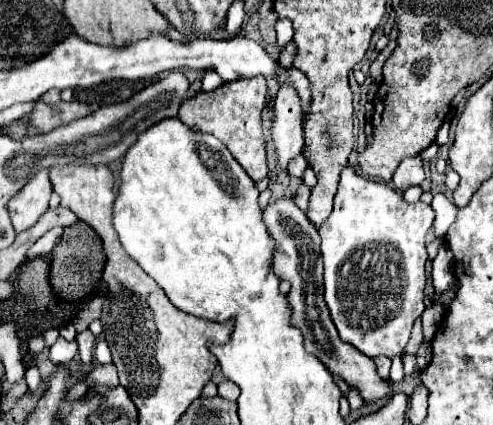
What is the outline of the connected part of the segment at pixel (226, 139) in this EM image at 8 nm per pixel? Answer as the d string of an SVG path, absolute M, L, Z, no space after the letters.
M263 76L245 78L237 82L221 84L213 92L199 92L193 98L185 100L179 110L179 118L201 132L217 136L233 154L233 158L249 172L253 182L259 182L267 176L267 158L265 158L265 140L261 132L261 112L267 108L267 86Z

